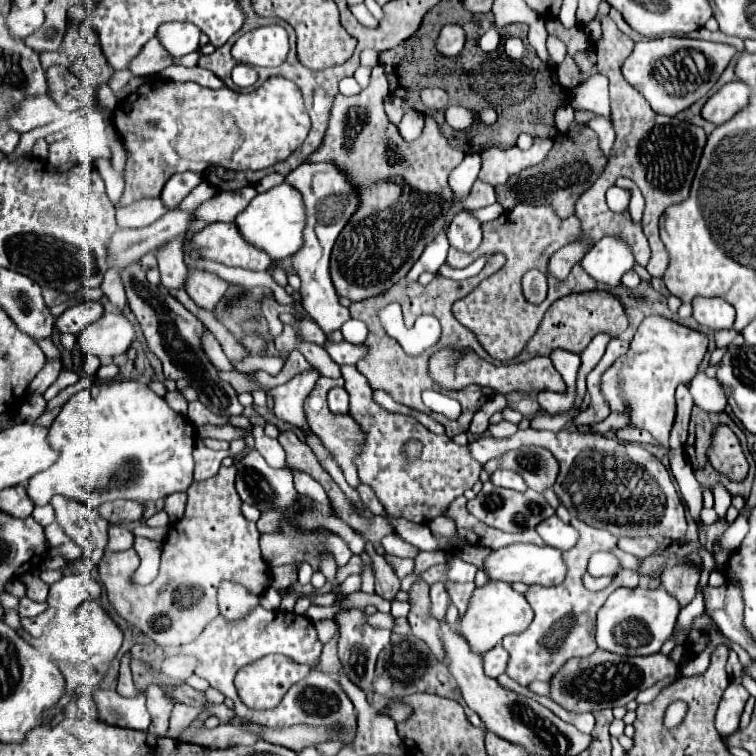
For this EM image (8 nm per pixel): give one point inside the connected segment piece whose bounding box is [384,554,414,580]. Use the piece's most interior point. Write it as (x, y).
(404, 566)

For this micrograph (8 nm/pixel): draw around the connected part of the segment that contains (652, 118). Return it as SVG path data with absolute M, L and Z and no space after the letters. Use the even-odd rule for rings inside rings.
M609 16L601 18L601 28L603 40L591 44L585 62L579 62L579 66L581 70L585 70L583 76L589 76L591 70L601 70L609 78L611 124L615 130L615 142L603 178L611 178L611 184L615 184L617 178L625 176L631 178L641 188L647 202L643 214L643 232L651 244L651 260L646 269L652 277L661 278L667 268L669 256L663 242L659 240L657 222L659 216L665 212L665 208L669 208L671 204L679 204L689 196L691 180L695 176L707 134L699 126L687 126L677 118L655 114L651 106L645 102L645 98L641 98L641 94L633 90L625 82L625 78L621 78L621 62L631 54L633 40L625 36Z

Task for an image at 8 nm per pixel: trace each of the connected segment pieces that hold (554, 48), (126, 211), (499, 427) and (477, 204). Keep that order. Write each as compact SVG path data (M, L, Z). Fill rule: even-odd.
M549 35L546 41L546 46L549 52L549 55L556 63L559 65L565 59L567 55L566 46L562 44L562 42L552 35Z
M149 198L125 208L117 208L115 220L117 220L117 228L145 228L153 224L157 218L161 218L165 212L167 210L165 206L161 206L161 200Z
M499 422L499 424L491 424L489 426L489 434L491 436L497 436L497 438L507 438L507 436L511 436L511 434L515 434L519 430L519 426L517 424L511 424L511 422Z
M477 179L469 196L463 201L463 209L479 209L496 202L495 188Z

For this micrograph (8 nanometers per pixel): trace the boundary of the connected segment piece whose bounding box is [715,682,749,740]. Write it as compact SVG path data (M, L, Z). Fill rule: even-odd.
M731 682L729 688L725 690L719 710L715 714L715 728L723 736L723 740L739 728L739 718L743 714L747 698L749 698L749 692L737 682Z

